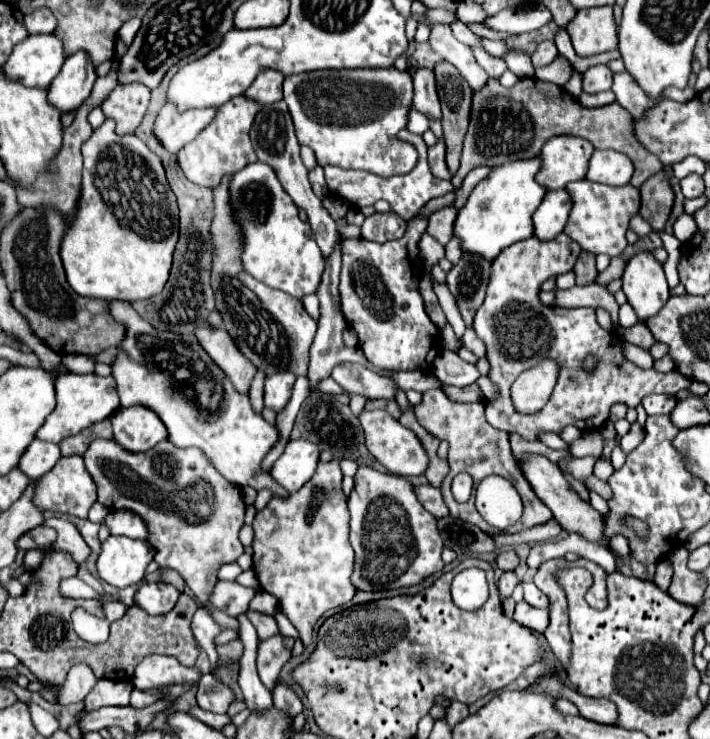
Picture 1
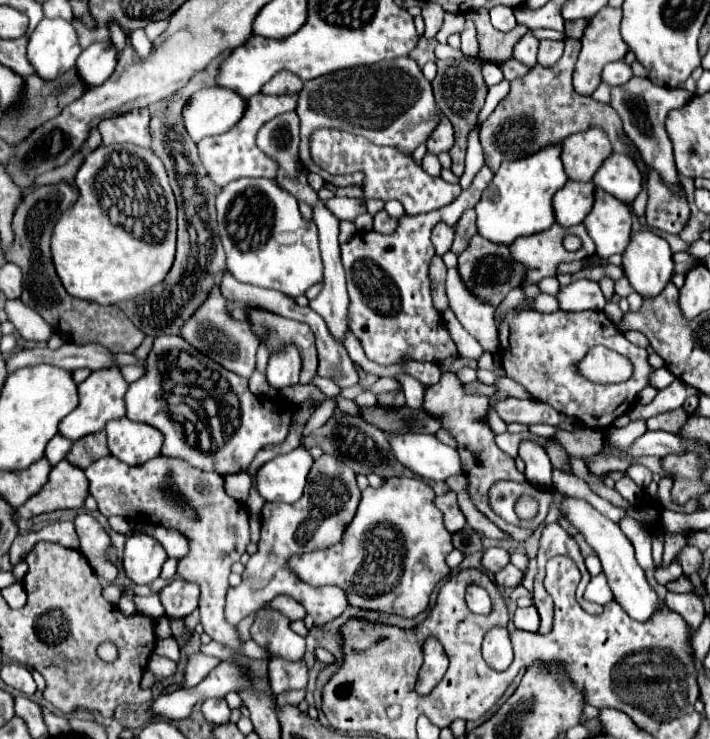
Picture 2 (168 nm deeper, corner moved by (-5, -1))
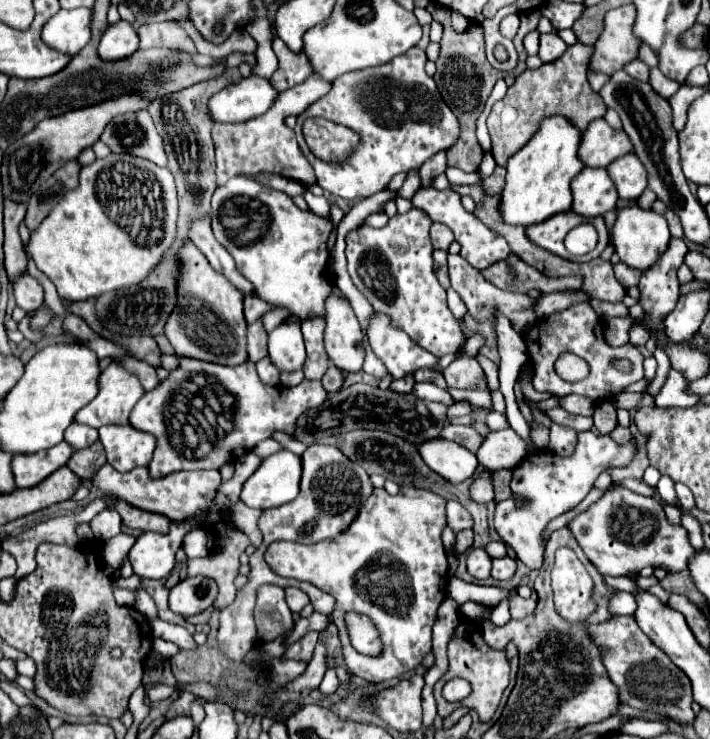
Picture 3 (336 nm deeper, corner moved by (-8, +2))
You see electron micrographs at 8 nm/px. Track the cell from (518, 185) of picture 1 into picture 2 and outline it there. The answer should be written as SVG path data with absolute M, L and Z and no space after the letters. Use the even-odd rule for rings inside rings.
M561 145L543 147L537 151L537 155L501 163L499 171L475 207L479 233L493 243L511 245L517 237L549 229L555 223L553 195L567 183L567 179L569 177L565 175L561 161Z

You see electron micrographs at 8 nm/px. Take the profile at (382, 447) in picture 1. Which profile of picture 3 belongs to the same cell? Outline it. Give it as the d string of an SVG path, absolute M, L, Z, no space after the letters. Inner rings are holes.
M444 438L426 440L418 446L418 452L430 470L450 482L462 482L478 468L478 460L470 450Z

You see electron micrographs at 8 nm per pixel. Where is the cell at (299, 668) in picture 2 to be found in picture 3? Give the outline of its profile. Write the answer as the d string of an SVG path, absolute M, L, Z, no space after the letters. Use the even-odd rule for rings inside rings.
M310 632L310 634L306 634L306 636L300 638L298 642L294 642L294 644L284 652L282 658L284 658L284 660L298 660L298 662L308 664L308 662L312 660L316 640L318 640L318 632Z

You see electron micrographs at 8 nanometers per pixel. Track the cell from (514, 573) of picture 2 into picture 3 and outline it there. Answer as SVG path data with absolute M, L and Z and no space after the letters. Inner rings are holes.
M504 556L494 560L492 564L492 578L494 580L510 580L516 572L516 560L512 556Z

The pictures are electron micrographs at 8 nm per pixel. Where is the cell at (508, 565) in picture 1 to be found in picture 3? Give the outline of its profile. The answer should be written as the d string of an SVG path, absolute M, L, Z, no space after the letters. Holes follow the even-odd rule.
M472 548L468 554L468 572L474 578L490 578L490 570L492 570L492 556L484 550L484 548Z

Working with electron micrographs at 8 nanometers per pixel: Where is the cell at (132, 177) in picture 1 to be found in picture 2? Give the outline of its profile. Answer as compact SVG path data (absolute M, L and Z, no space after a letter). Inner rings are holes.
M137 145L99 147L87 153L75 177L75 185L81 195L77 203L61 215L51 235L51 259L69 295L101 305L115 305L117 301L133 299L159 285L173 265L177 237L177 205L161 159L157 159L151 149Z

